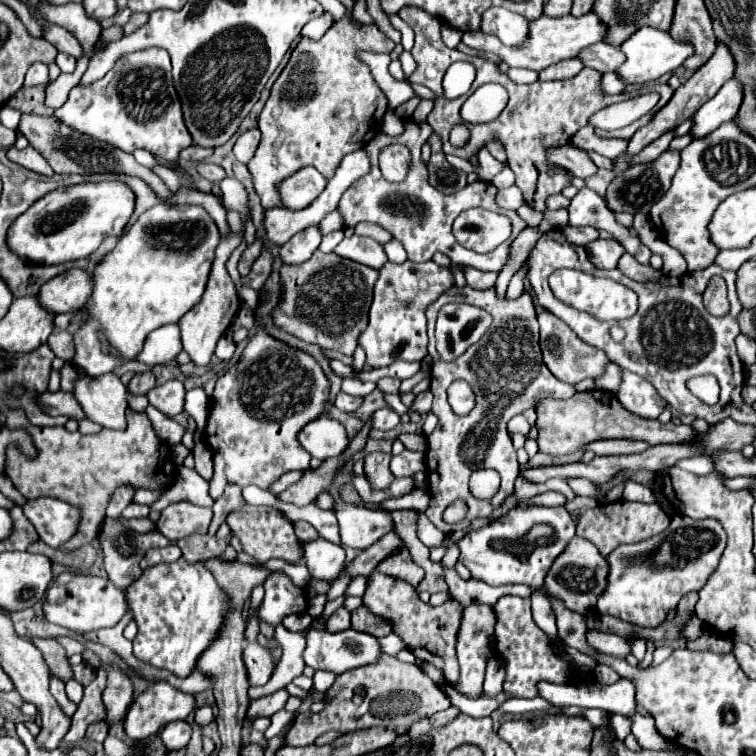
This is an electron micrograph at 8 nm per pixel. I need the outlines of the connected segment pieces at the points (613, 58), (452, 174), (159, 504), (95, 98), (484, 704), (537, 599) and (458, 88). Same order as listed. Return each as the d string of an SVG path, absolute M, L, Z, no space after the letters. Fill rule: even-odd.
M596 43L592 47L586 47L580 53L580 59L584 59L586 67L592 67L600 73L616 71L624 63L624 53L620 47L614 47L610 43Z
M432 133L428 137L428 143L432 147L432 157L430 157L430 163L428 163L432 187L436 187L444 195L450 195L450 193L456 193L456 191L464 189L466 187L466 173L460 171L460 169L454 169L446 161L440 137L436 133Z
M178 467L174 483L156 503L152 503L152 509L162 511L164 507L178 503L178 501L190 501L200 507L212 507L214 503L208 495L208 481L188 467Z
M156 47L126 55L108 77L88 87L74 87L68 101L54 115L68 127L112 143L122 151L146 149L166 161L178 161L178 153L192 145L192 137L182 119L180 99L172 85L170 55Z
M443 684L441 689L444 691L444 695L450 699L450 703L452 703L454 707L458 707L462 713L472 715L472 717L490 715L490 713L494 713L504 701L510 699L510 695L508 695L506 691L500 691L500 693L494 695L494 697L482 695L482 697L478 697L478 699L470 699L470 697L466 697L466 695L458 693L456 689L452 689L449 685ZM452 691L454 691L454 693L452 693Z
M538 591L532 593L532 615L534 615L534 621L544 629L544 633L550 635L550 639L558 637L556 619L550 609L550 603L544 601L544 595L538 595Z
M456 61L448 67L444 75L444 95L448 99L456 99L464 93L468 93L472 81L474 81L474 65L466 61Z

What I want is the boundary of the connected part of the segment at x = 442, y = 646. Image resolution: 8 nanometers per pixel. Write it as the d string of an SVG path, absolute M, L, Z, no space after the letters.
M374 571L368 581L364 605L370 607L374 615L380 615L392 623L392 631L402 637L402 641L406 643L406 649L412 651L416 659L422 659L434 665L436 669L440 669L444 679L452 687L456 687L458 677L460 677L460 667L456 659L456 635L460 629L462 611L464 611L464 607L456 599L450 599L448 603L440 607L432 607L420 601L416 587L412 587L410 583Z

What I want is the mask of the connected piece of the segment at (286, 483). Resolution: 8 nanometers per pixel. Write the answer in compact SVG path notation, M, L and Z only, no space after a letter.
M291 471L285 473L269 487L269 491L277 495L290 487L290 485L296 483L296 481L299 481L302 475L302 471Z

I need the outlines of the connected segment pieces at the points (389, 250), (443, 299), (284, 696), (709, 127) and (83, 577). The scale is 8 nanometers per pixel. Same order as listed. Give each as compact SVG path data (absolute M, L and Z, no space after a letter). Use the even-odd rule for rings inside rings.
M396 239L386 243L384 249L386 249L386 255L388 255L388 261L392 261L392 263L404 263L406 261L406 251Z
M454 285L446 293L442 293L432 307L428 307L426 317L428 317L428 337L430 337L428 353L432 357L432 373L430 373L432 375L430 389L434 393L432 411L436 411L436 415L440 417L438 427L426 437L428 441L426 469L430 485L430 507L426 509L426 515L440 531L448 535L448 531L454 533L466 529L474 517L492 515L492 511L500 507L500 503L508 495L512 495L514 481L518 477L518 461L516 461L516 449L512 447L512 441L506 435L506 423L524 409L534 407L542 397L568 399L576 391L572 385L556 379L542 361L538 321L530 293L522 293L516 299L506 299L498 297L494 287L472 289L468 285L464 287ZM446 303L474 305L492 315L492 325L484 333L484 337L452 363L444 363L436 351L436 320L440 307L444 307ZM458 379L466 381L476 395L476 405L468 415L456 415L446 401L448 387ZM476 469L496 469L502 475L500 489L492 499L476 499L474 495L470 495L468 477ZM456 499L462 499L466 503L468 513L458 523L446 523L442 519L444 509Z
M280 689L272 695L266 695L266 697L260 697L260 699L252 699L250 701L250 707L248 707L248 713L246 713L246 719L258 719L258 717L272 717L276 711L284 709L286 701L288 701L288 693L286 689Z
M736 77L726 81L720 91L712 99L708 99L694 115L694 137L704 137L720 127L724 121L734 119L740 109L742 97L742 83Z
M64 571L50 583L48 595L42 603L42 611L44 611L44 617L54 625L72 629L76 633L88 633L88 631L98 631L118 623L128 611L128 605L126 605L124 593L116 585L112 585L106 577Z

